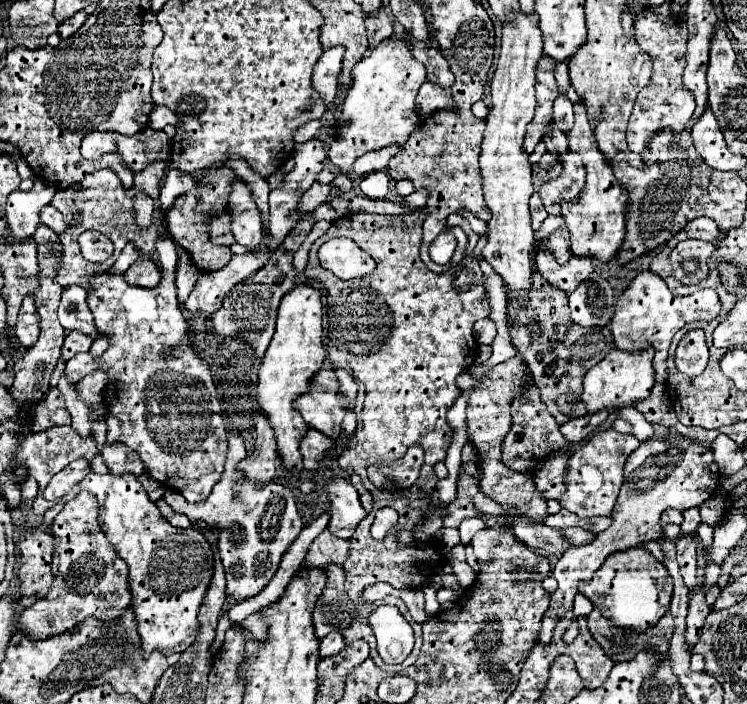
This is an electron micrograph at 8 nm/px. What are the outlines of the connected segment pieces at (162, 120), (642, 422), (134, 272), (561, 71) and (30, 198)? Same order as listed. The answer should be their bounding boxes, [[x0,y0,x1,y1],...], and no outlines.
[[149,107,179,131],[615,409,654,441],[125,255,161,289],[555,63,569,95],[7,179,55,243]]

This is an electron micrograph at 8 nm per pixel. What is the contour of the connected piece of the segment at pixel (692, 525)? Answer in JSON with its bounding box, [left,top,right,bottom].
[681,507,701,533]

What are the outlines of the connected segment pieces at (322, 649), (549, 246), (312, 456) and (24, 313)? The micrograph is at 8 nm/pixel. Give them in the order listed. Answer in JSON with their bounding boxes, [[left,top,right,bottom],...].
[[319,631,345,659],[537,227,571,265],[301,429,333,471],[15,295,41,349]]

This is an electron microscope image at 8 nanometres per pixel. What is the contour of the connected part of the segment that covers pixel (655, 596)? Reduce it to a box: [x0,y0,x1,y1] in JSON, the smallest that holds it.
[579,547,673,633]

